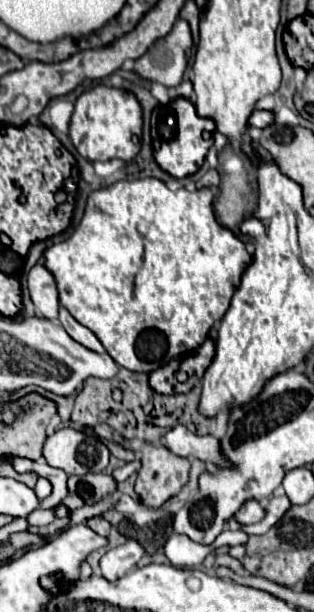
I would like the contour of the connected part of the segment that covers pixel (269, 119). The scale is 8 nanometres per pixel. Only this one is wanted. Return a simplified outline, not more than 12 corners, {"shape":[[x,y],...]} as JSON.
{"shape":[[255,110],[250,127],[265,128],[274,122],[271,111]]}

